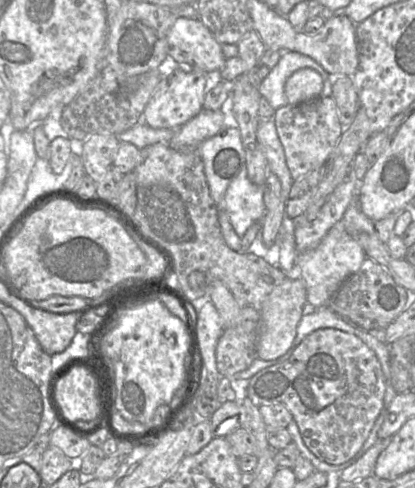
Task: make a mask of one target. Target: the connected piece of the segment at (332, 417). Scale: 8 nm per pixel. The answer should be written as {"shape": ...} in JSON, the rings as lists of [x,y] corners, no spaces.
{"shape":[[[338,329],[316,330],[286,361],[249,379],[247,396],[257,405],[282,404],[293,416],[307,448],[321,461],[340,465],[363,447],[385,409],[388,380],[375,352],[360,338]]]}

